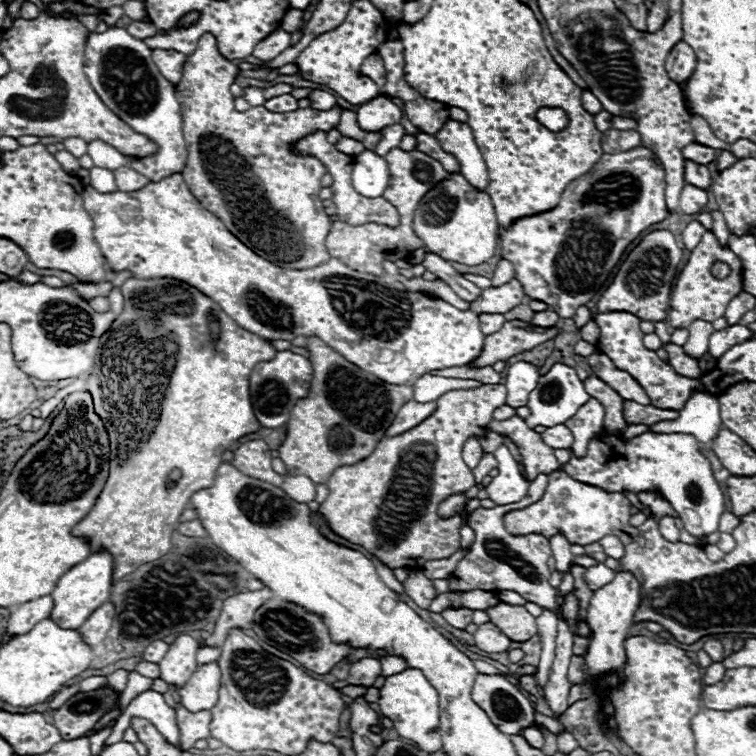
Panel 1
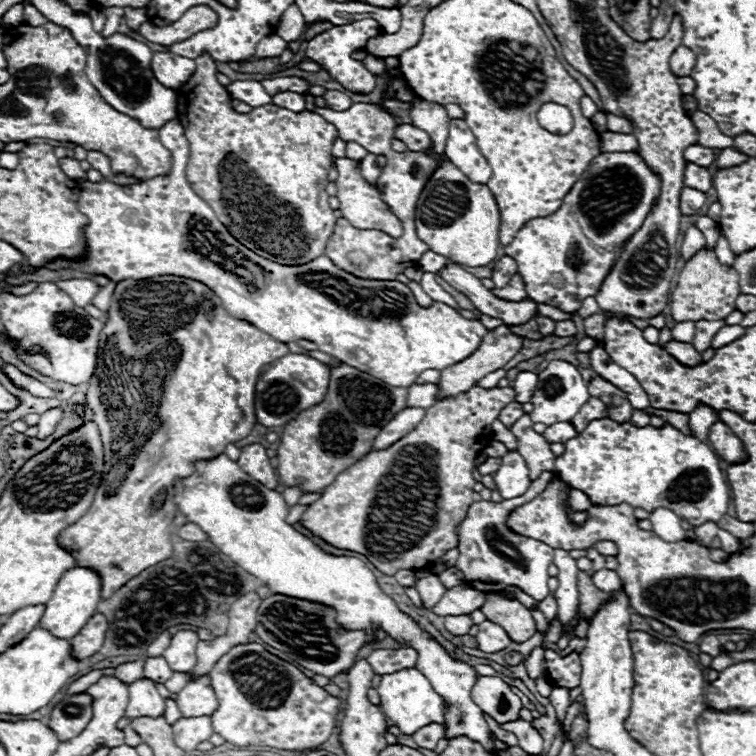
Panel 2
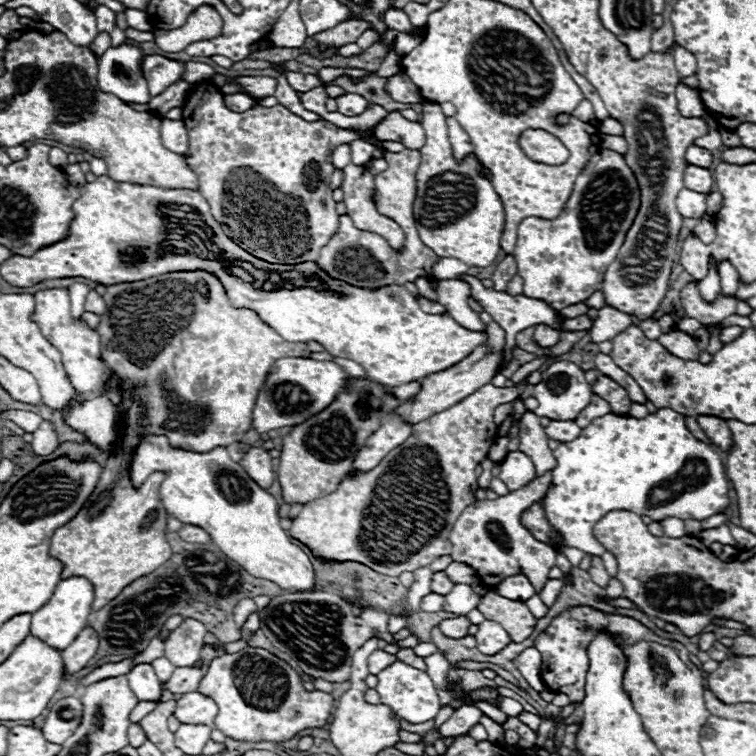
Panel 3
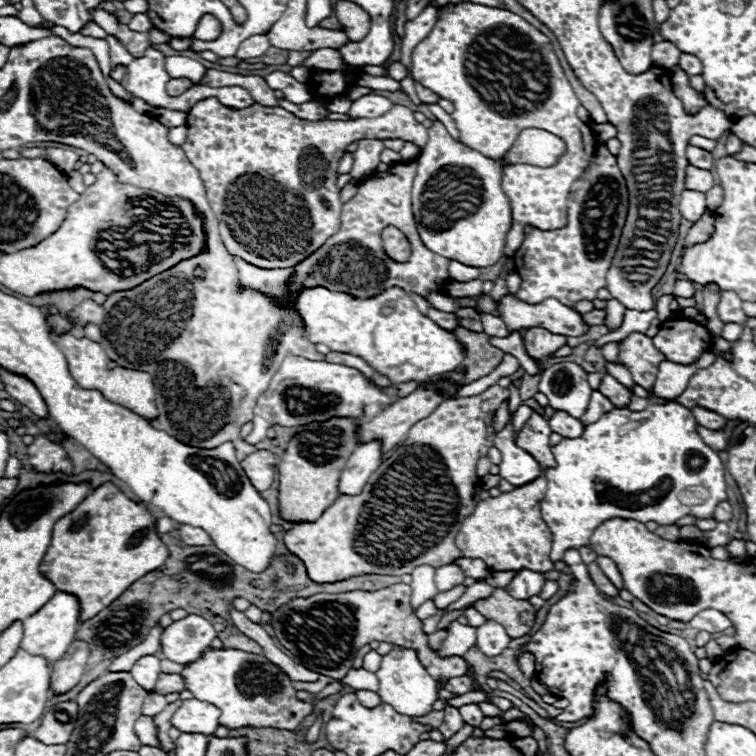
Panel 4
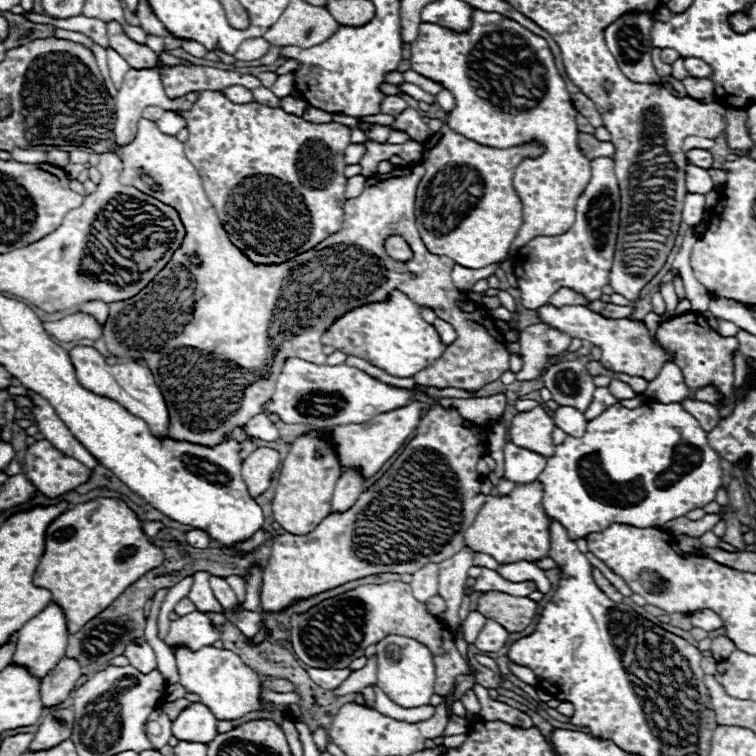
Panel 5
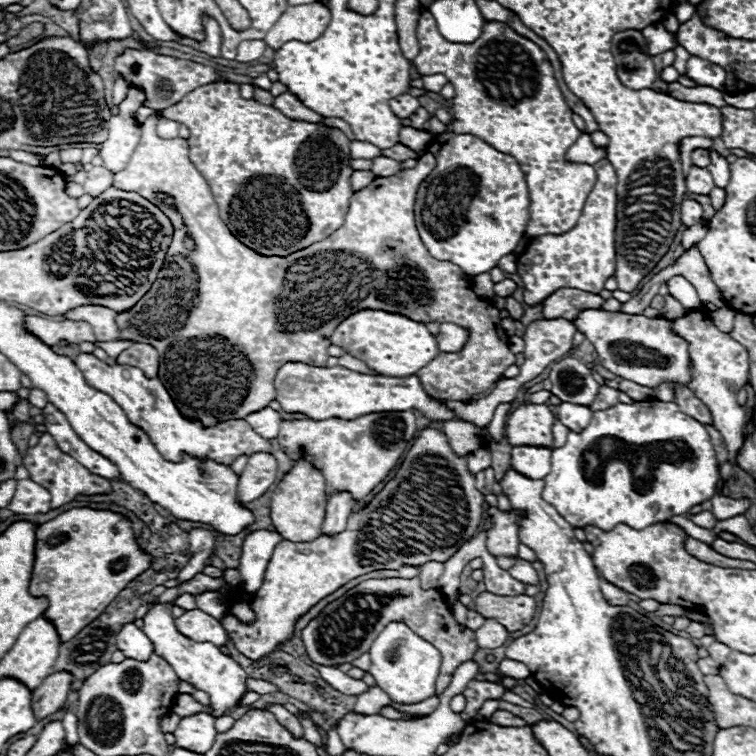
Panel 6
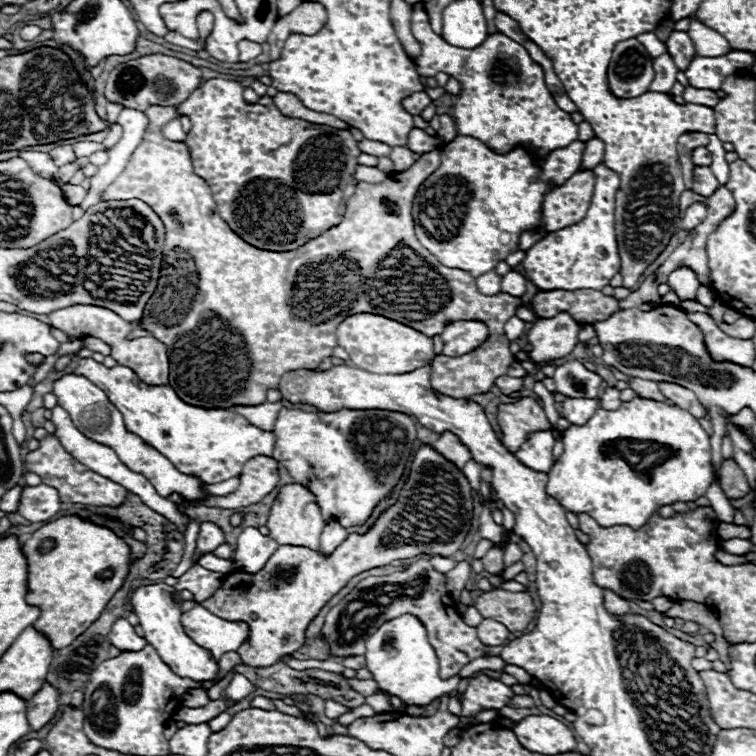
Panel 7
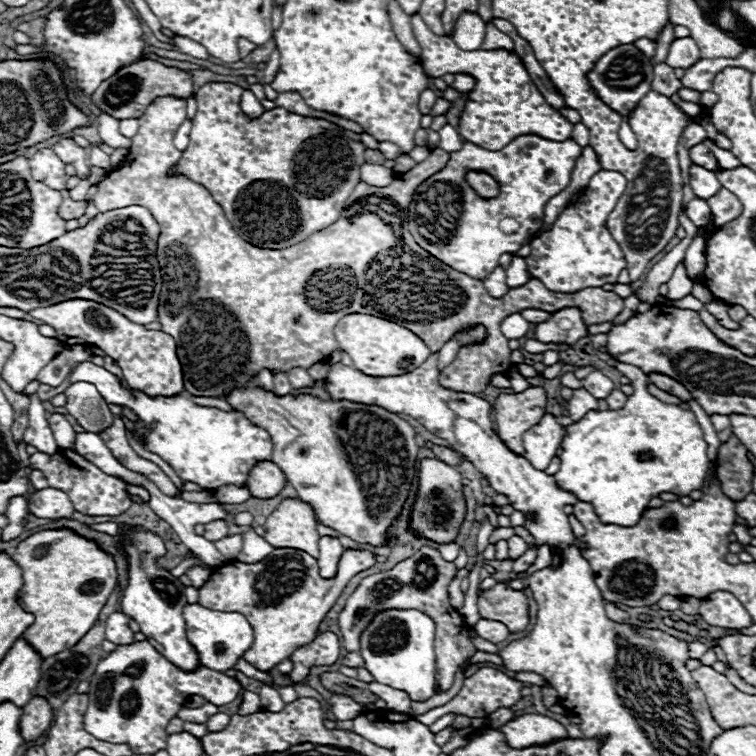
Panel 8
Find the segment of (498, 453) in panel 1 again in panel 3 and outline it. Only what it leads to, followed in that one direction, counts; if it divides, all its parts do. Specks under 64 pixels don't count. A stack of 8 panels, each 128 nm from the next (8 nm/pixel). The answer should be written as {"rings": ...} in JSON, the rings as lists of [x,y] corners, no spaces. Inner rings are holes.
{"rings":[[[508,452],[504,462],[500,464],[498,478],[508,486],[510,492],[526,486],[536,478],[536,470],[532,460],[524,452]]]}

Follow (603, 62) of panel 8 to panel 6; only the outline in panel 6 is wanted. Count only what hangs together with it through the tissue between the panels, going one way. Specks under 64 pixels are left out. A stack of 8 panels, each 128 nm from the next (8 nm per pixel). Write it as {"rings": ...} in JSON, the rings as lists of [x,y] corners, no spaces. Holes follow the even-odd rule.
{"rings":[[[624,30],[612,38],[616,72],[624,86],[632,90],[650,88],[656,80],[652,56],[646,52],[642,30]]]}

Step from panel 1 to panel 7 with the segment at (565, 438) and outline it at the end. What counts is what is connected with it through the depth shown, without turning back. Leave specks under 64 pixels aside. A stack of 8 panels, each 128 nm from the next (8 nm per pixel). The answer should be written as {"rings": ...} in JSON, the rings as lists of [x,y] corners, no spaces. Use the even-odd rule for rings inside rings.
{"rings":[[[566,398],[562,402],[562,418],[566,418],[570,424],[582,426],[598,408],[598,402],[590,398]]]}

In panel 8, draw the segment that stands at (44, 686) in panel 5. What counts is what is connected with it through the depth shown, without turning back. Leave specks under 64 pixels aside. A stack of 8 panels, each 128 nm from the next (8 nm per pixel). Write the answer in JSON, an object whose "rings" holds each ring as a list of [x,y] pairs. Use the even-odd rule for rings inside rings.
{"rings":[[[34,696],[24,708],[22,708],[22,718],[20,718],[20,732],[26,742],[36,740],[40,734],[44,734],[50,724],[52,724],[52,708],[42,700],[40,696]]]}

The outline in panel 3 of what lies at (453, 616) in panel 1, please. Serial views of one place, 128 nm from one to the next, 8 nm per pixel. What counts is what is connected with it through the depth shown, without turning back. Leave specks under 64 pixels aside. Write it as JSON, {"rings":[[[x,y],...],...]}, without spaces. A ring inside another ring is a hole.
{"rings":[[[466,616],[448,618],[448,620],[440,622],[440,630],[448,638],[464,638],[464,636],[468,636],[468,626],[470,626],[470,620]]]}

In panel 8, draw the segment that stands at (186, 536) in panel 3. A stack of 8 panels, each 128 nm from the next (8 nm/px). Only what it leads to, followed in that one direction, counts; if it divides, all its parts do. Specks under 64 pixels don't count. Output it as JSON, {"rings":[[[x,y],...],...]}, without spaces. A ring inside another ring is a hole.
{"rings":[[[214,520],[206,524],[206,532],[204,532],[206,540],[216,542],[216,540],[222,540],[224,536],[228,536],[228,524],[224,520]]]}

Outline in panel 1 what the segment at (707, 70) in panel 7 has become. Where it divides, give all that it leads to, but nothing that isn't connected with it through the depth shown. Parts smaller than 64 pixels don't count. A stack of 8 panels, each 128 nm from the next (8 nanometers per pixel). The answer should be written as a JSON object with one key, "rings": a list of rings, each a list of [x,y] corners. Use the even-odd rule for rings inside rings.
{"rings":[[[678,42],[666,60],[666,72],[674,82],[684,82],[692,76],[696,68],[696,54],[686,42]]]}

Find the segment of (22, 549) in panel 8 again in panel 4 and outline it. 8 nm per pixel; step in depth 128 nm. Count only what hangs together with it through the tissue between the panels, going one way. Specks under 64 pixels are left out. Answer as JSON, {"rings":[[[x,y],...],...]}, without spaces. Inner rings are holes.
{"rings":[[[104,482],[98,486],[84,502],[78,504],[78,508],[64,518],[60,518],[54,524],[52,532],[52,544],[42,560],[42,572],[48,580],[54,582],[58,590],[70,592],[78,596],[80,600],[80,622],[96,616],[102,608],[112,604],[134,580],[142,578],[146,572],[152,572],[164,564],[164,560],[170,556],[166,544],[160,540],[156,530],[156,516],[150,512],[146,504],[138,504],[130,500],[122,490],[112,484]],[[80,514],[86,514],[84,518],[78,518]]]}

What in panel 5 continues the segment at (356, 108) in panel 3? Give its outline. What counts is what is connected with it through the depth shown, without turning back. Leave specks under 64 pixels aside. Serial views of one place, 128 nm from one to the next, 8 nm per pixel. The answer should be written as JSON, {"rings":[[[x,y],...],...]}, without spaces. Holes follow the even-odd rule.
{"rings":[[[386,96],[386,100],[382,100],[382,104],[380,104],[380,112],[390,114],[390,116],[396,116],[406,108],[408,108],[408,104],[400,96]]]}

